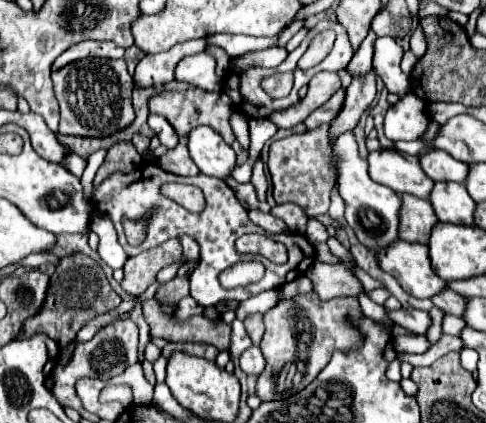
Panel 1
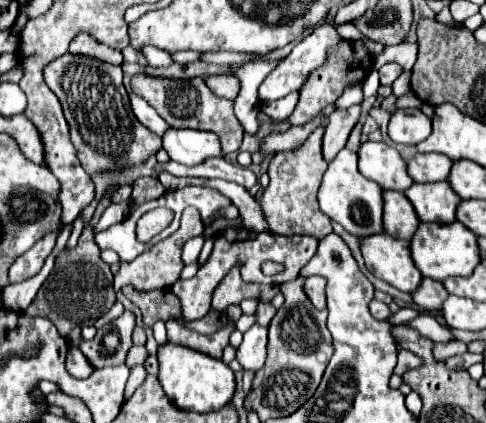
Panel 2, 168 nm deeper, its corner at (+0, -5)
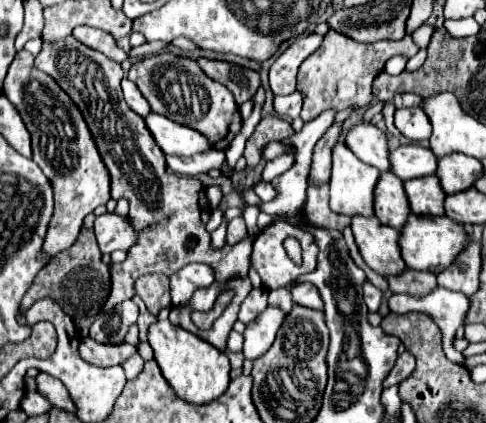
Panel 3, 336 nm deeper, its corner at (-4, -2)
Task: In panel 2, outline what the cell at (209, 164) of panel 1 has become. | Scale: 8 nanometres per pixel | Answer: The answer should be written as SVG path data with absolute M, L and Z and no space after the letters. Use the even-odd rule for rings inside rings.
M168 128L162 136L162 148L170 160L186 166L196 166L212 156L224 156L216 134L188 128Z

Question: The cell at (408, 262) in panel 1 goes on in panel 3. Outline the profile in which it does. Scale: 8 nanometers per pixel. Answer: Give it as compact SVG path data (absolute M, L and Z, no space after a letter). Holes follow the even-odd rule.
M352 217L352 231L356 237L356 245L366 265L376 273L390 277L402 273L406 263L400 255L400 231L382 225L376 217Z

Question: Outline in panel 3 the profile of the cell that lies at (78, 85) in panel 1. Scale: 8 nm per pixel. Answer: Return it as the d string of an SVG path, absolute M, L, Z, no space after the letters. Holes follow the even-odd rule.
M68 37L58 45L42 45L42 51L34 59L34 67L48 73L76 103L84 121L88 121L100 157L104 157L112 181L112 199L118 201L120 197L126 197L130 201L128 221L136 229L144 229L138 243L128 251L126 261L112 265L112 293L104 303L104 311L130 299L134 295L132 285L138 277L148 273L164 273L170 277L194 261L212 265L218 283L226 283L234 277L248 277L252 253L248 235L233 246L212 249L210 233L204 229L210 219L204 187L188 177L166 173L162 149L156 145L152 133L148 133L144 119L132 113L122 97L120 81L124 71L120 63L82 45L74 37Z

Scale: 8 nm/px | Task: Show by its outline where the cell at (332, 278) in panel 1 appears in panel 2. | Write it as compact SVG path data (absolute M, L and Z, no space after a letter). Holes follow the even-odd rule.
M312 276L306 278L304 282L304 292L310 298L310 302L318 308L324 310L326 308L326 300L324 300L324 278L322 276Z

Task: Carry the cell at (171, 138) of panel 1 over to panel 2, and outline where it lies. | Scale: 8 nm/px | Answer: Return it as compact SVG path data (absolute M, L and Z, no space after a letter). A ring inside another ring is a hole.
M130 92L130 104L132 104L134 116L156 136L160 136L160 132L164 132L164 128L168 128L168 124L164 124L164 120L160 120L160 116L156 116L156 110L152 106L148 106L148 102L144 102L138 94Z

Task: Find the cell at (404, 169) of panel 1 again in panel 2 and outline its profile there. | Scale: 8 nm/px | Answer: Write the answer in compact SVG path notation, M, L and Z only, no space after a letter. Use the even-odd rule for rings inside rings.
M362 142L358 148L358 168L364 176L378 182L384 190L410 188L412 178L406 172L406 162L400 152L384 142Z

